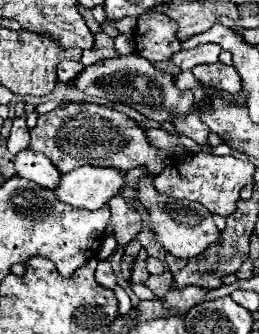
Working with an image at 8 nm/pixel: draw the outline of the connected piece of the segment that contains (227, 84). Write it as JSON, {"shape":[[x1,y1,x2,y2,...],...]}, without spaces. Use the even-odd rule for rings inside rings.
{"shape":[[214,62,214,64,200,64,192,70,192,74,206,86,216,88,218,92,238,92,242,82,240,76,236,74,234,66,226,66,222,62]]}

